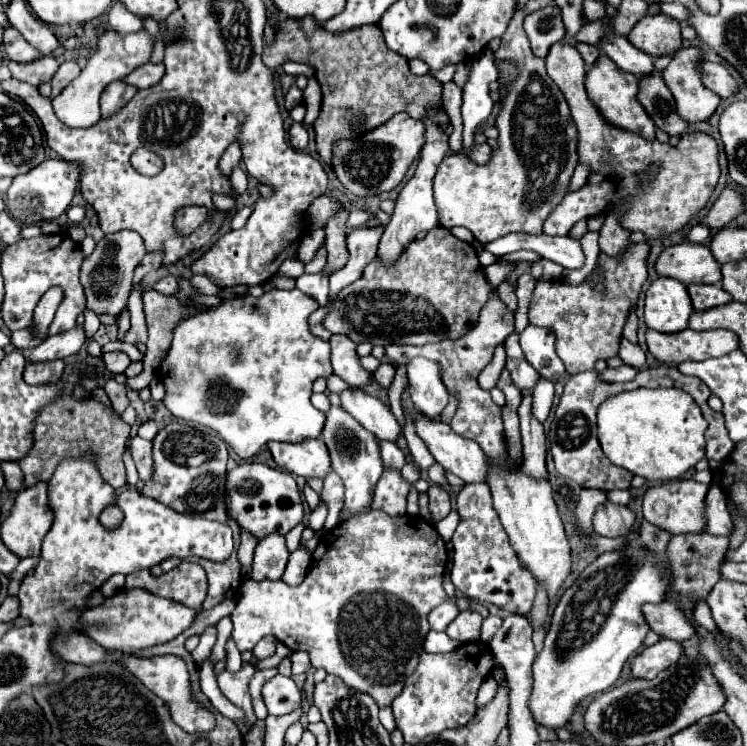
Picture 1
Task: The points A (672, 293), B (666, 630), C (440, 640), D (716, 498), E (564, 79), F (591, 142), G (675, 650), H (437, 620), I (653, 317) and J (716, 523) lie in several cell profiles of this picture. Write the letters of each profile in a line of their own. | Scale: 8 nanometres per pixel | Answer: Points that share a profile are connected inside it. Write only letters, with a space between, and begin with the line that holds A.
A I
B
C
D J
E F
G
H

